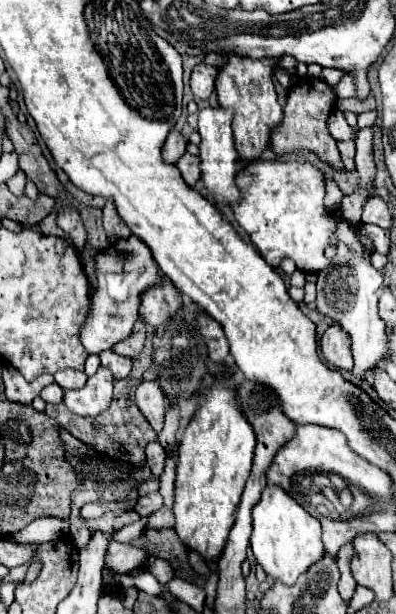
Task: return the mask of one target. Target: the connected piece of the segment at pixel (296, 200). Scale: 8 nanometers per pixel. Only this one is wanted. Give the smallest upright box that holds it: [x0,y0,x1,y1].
[230,160,338,272]

